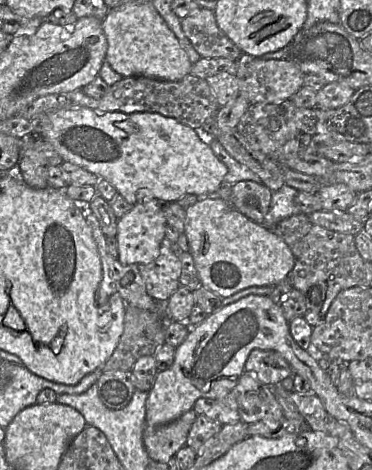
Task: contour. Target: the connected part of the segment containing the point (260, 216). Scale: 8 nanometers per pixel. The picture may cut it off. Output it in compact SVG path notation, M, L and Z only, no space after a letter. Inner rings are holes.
M250 180L230 185L230 204L250 220L263 224L271 206L273 192L263 183Z

